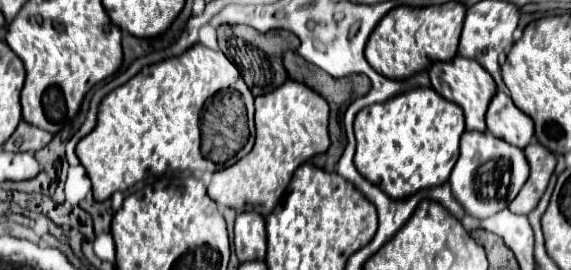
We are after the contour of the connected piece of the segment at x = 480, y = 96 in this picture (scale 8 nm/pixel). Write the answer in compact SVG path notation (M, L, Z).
M456 55L452 61L434 63L430 69L430 81L432 81L432 87L442 97L458 103L464 109L468 131L486 131L486 111L488 111L492 97L496 95L496 83L492 75L478 61Z

